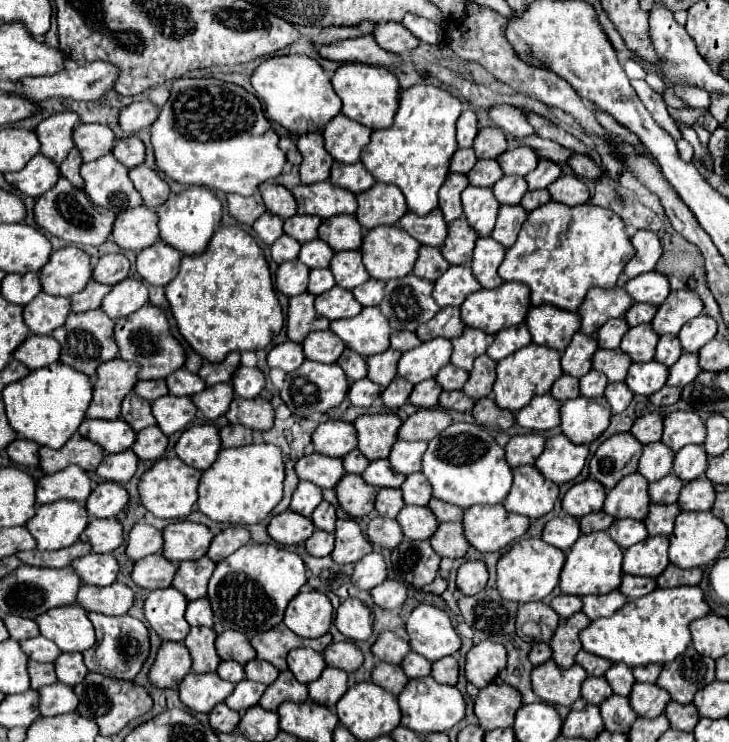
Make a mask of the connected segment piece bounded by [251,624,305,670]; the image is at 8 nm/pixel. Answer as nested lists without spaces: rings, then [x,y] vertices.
[[[277,624],[275,628],[253,636],[253,638],[251,638],[251,646],[255,648],[259,660],[267,660],[267,662],[271,662],[275,668],[287,670],[285,656],[287,656],[289,650],[301,648],[301,646],[303,646],[301,640],[305,640],[305,638],[299,638],[299,636],[297,636],[295,632],[291,632],[285,624]]]

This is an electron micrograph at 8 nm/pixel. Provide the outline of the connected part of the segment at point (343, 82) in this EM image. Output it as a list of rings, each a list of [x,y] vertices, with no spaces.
[[[341,64],[335,70],[331,84],[343,102],[341,112],[347,118],[351,118],[371,130],[391,126],[395,110],[397,110],[397,90],[399,90],[397,78],[391,70],[381,68],[381,66],[369,66],[369,64]]]

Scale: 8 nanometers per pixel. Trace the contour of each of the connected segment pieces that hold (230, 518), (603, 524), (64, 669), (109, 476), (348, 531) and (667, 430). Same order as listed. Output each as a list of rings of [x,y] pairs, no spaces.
[[[273,444],[223,448],[211,468],[201,474],[197,508],[215,522],[257,524],[279,504],[283,496],[283,476],[283,454]]]
[[[593,512],[593,514],[587,514],[579,520],[579,526],[581,526],[581,532],[583,534],[591,534],[591,532],[597,532],[597,530],[607,530],[611,526],[613,518],[609,514],[603,514],[603,512]]]
[[[63,652],[55,660],[55,672],[57,672],[59,682],[63,682],[67,686],[75,686],[75,684],[83,682],[87,668],[85,668],[83,656],[79,652]]]
[[[125,450],[117,454],[107,454],[97,468],[97,476],[101,476],[103,480],[125,484],[131,480],[135,470],[137,470],[137,456],[131,450]]]
[[[351,518],[337,520],[335,528],[335,548],[331,552],[331,558],[337,564],[355,564],[365,554],[373,552],[373,546],[361,532],[359,524]]]
[[[671,412],[663,418],[663,438],[661,442],[679,450],[687,444],[701,444],[705,440],[705,422],[695,412]]]

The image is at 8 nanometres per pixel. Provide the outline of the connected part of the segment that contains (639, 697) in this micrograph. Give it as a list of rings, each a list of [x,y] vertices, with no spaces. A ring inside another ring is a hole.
[[[635,684],[629,694],[631,708],[641,718],[657,718],[663,714],[669,700],[669,694],[655,684]]]

